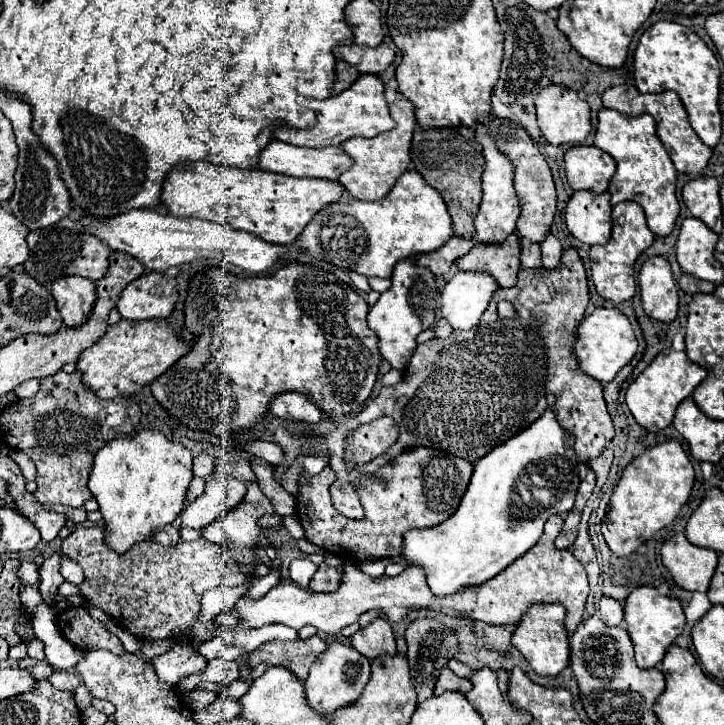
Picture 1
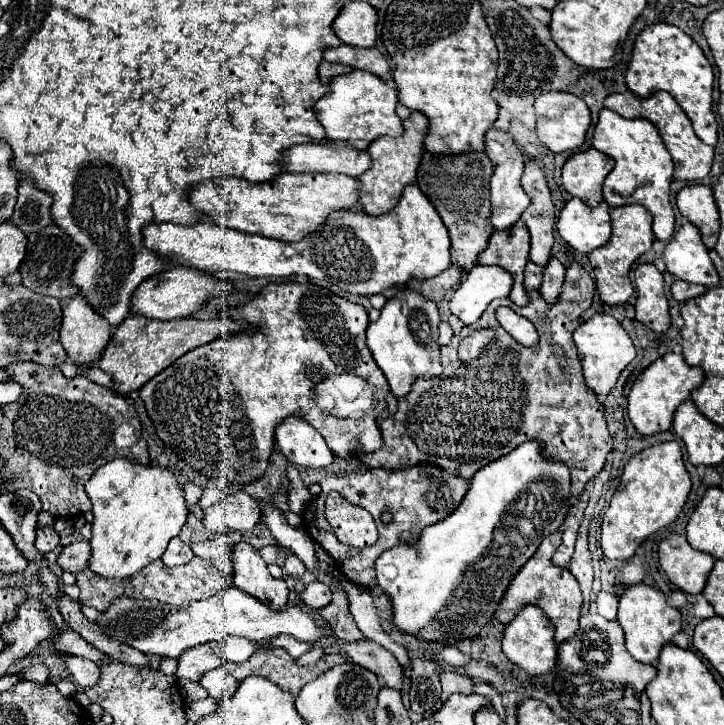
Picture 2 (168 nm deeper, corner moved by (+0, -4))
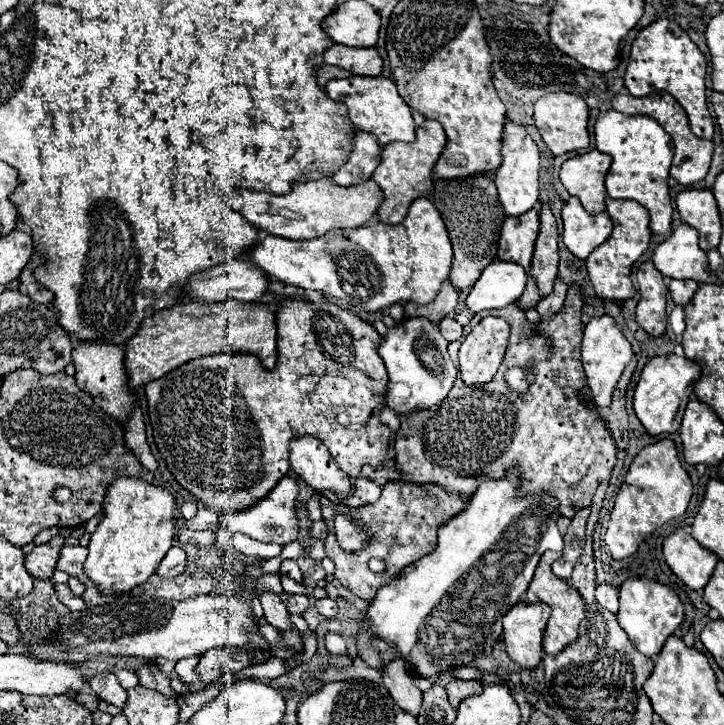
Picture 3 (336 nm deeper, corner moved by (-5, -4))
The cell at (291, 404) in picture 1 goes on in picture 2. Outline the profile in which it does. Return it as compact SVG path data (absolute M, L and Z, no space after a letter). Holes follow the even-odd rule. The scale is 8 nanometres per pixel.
M289 417L277 427L277 447L295 465L323 469L333 463L325 439L309 423L299 417Z

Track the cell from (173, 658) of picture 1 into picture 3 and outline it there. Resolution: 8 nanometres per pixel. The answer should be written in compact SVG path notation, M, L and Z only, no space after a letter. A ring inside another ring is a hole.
M224 647L224 649L212 649L204 655L200 655L200 663L196 671L200 673L200 679L204 685L212 683L220 675L230 675L238 673L240 669L248 667L254 657L254 651L246 649L234 649L234 647Z

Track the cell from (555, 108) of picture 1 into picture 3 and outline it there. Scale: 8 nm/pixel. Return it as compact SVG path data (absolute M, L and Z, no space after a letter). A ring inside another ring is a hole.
M548 93L534 103L534 125L538 127L544 143L554 155L562 155L568 151L588 149L590 135L588 135L588 105L572 93Z

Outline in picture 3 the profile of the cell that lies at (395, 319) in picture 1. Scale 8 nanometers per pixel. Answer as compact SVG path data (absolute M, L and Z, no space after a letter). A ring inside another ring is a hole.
M412 317L396 323L388 329L378 345L378 355L388 369L388 393L386 407L404 415L412 409L426 409L438 405L454 385L456 367L448 357L448 341L440 335L440 329L426 317Z

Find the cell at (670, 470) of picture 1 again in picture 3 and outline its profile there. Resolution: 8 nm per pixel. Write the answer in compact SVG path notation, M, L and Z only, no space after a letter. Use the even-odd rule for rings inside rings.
M672 439L656 441L644 447L632 461L624 483L616 495L616 503L610 515L610 523L604 535L604 543L614 559L626 559L638 551L638 545L646 535L654 533L664 523L680 517L692 497L690 475L684 471L678 451Z

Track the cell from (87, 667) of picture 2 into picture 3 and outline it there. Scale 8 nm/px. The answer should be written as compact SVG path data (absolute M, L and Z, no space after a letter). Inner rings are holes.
M96 673L88 681L94 695L106 703L112 703L116 707L124 707L126 703L126 689L120 685L118 677L114 673Z

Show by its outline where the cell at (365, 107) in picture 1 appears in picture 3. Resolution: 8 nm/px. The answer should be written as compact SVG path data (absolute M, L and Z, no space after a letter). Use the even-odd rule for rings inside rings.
M352 75L348 79L332 79L326 85L330 99L340 101L348 107L348 119L354 131L366 131L376 135L378 145L384 147L392 141L412 141L414 139L414 119L408 103L400 97L396 83L386 77L362 77Z

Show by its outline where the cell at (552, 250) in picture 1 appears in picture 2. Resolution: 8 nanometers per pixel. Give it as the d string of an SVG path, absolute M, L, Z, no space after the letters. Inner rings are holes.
M553 257L549 261L549 265L545 267L543 285L541 285L541 291L539 291L547 303L555 303L559 299L563 281L565 281L565 267Z

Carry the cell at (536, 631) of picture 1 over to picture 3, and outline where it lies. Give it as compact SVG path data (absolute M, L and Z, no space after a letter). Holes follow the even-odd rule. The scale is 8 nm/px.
M544 603L514 605L502 619L504 643L510 659L524 667L536 669L542 663L542 637L550 617L550 607Z

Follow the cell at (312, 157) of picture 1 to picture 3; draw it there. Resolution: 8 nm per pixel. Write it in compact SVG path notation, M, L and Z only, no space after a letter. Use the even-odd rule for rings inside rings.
M356 133L352 145L354 147L352 147L350 157L344 161L344 165L334 175L330 175L334 183L344 185L344 187L368 181L380 163L382 149L376 145L376 137L368 133Z

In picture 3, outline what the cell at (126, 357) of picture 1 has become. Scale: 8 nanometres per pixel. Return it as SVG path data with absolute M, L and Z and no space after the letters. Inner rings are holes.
M224 301L224 303L176 303L170 309L160 309L152 317L146 317L140 323L140 329L134 337L130 337L124 345L124 363L128 375L128 387L138 389L154 379L164 377L172 369L182 363L214 353L254 353L262 357L264 367L272 369L276 365L276 321L274 313L258 303L242 303L242 301Z

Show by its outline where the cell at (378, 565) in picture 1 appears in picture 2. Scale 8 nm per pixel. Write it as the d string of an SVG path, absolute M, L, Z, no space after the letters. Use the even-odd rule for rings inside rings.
M527 441L523 445L519 445L515 451L511 451L509 455L505 457L499 457L497 461L485 465L483 469L479 469L475 473L475 477L471 479L469 483L469 491L467 495L463 497L461 505L443 521L435 523L435 525L429 525L423 529L419 541L415 545L397 545L395 549L389 549L385 553L381 553L375 561L375 571L377 571L377 583L379 587L385 591L385 595L391 599L391 607L393 607L393 625L401 631L401 633L407 633L407 635L413 635L417 639L423 639L423 641L437 641L441 645L457 645L459 641L463 639L473 639L481 633L481 629L493 621L493 615L499 607L499 601L503 599L503 593L507 591L509 583L513 581L513 577L519 573L519 569L535 555L537 547L541 545L543 537L547 537L549 533L557 531L569 511L569 469L563 465L563 463L557 463L557 461L547 461L541 453L541 447L539 447L539 441Z

